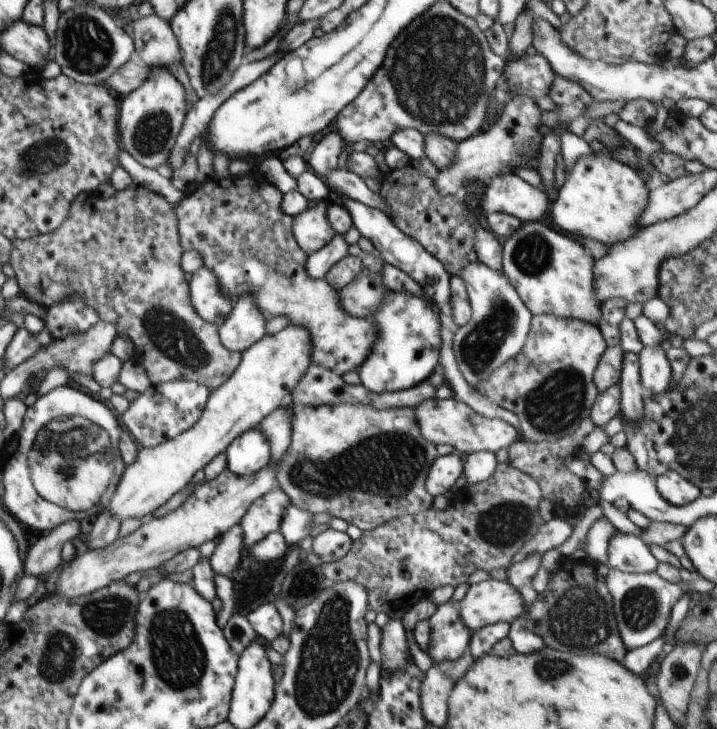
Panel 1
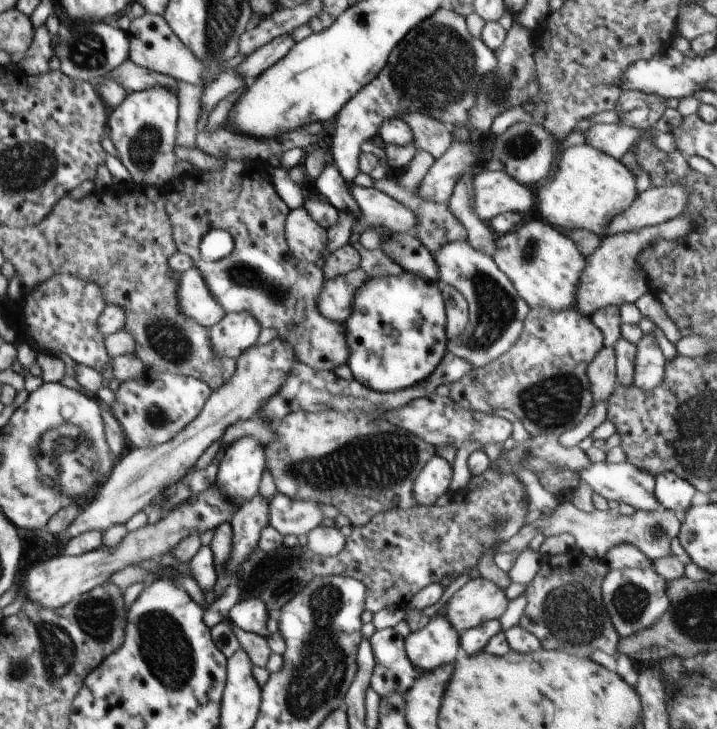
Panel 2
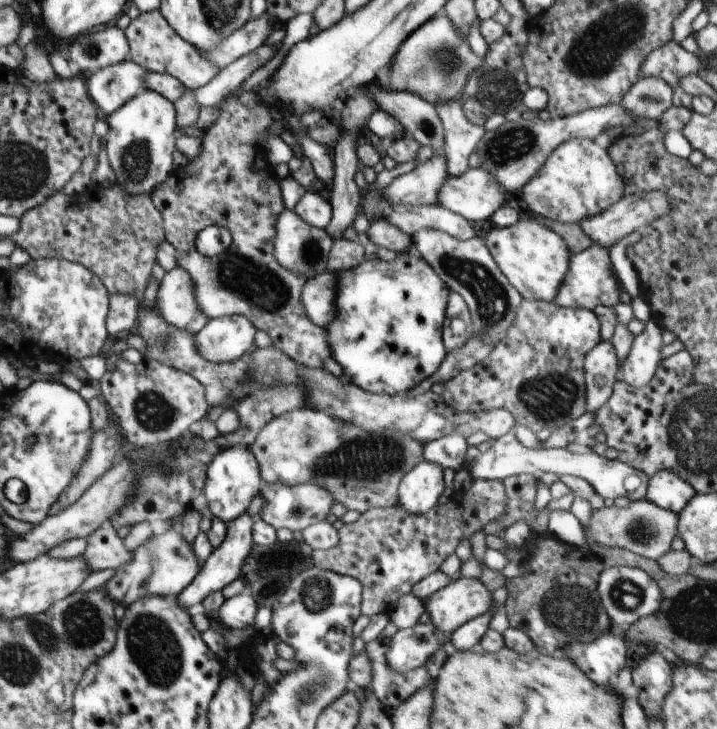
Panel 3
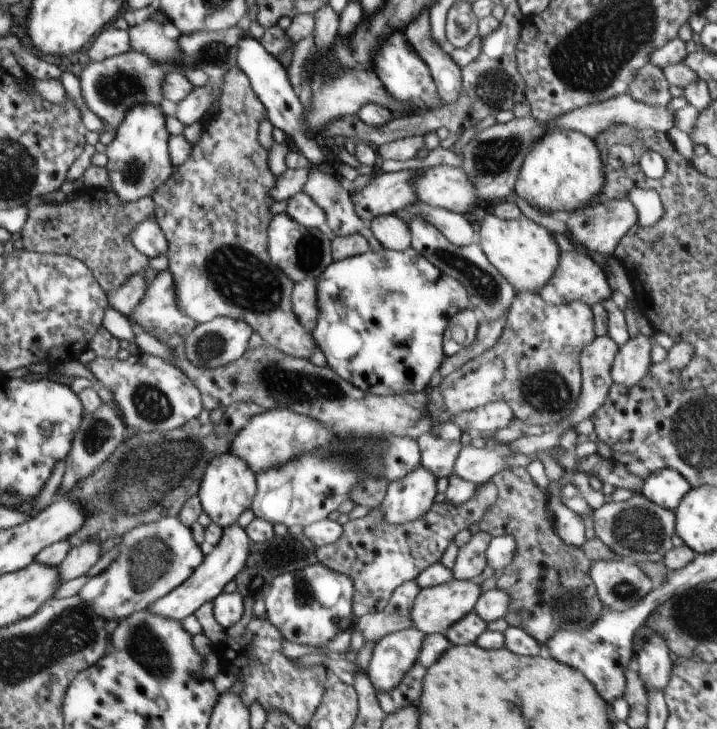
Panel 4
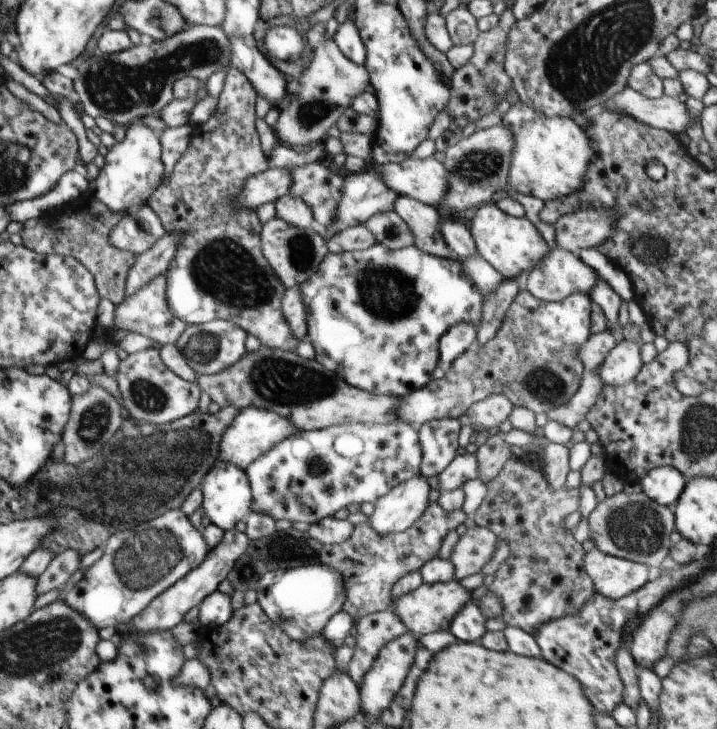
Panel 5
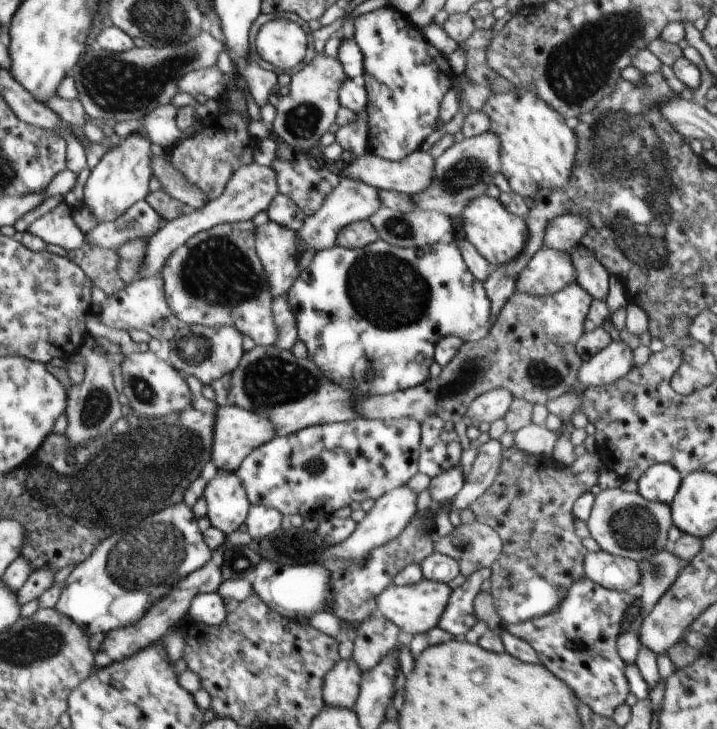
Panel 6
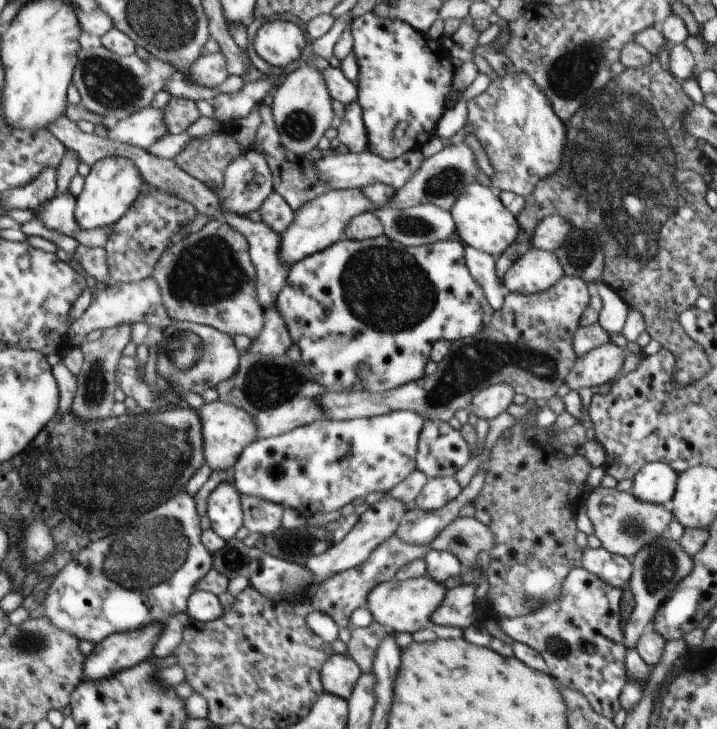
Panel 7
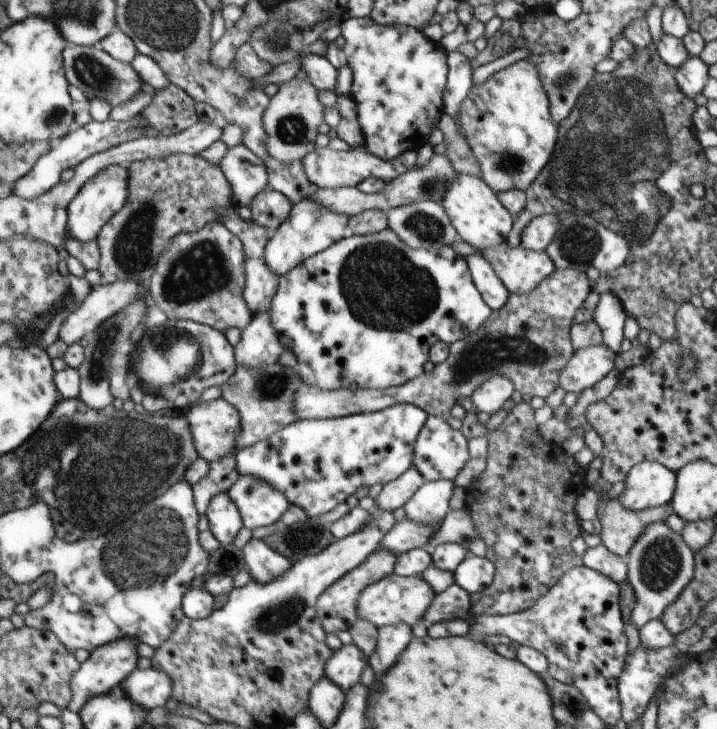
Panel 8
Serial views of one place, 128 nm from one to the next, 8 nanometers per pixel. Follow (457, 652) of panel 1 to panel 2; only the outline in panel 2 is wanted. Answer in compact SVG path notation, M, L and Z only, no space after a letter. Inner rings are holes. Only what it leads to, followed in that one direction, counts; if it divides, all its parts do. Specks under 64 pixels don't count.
M439 612L430 618L421 630L410 632L404 638L405 652L412 667L418 666L424 671L432 671L438 666L456 662L460 648L459 633Z

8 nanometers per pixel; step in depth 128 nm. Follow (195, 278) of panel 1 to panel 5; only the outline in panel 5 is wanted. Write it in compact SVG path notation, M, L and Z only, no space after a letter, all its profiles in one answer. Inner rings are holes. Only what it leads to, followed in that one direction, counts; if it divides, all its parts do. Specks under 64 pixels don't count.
M158 275L132 296L117 300L116 318L114 318L116 329L120 328L128 333L137 332L162 345L176 343L188 325L172 314L167 303L166 286L166 275Z

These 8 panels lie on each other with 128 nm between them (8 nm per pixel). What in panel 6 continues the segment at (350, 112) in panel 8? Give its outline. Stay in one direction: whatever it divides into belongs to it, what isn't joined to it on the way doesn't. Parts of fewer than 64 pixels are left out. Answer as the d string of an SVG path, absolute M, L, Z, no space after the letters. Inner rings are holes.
M356 113L356 119L336 132L336 142L354 157L365 155L369 148L369 127L365 113Z

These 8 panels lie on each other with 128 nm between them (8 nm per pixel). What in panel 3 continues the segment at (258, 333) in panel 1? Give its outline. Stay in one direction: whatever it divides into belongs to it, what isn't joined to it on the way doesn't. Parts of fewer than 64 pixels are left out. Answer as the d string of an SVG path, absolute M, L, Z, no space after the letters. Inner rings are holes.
M244 315L218 317L196 333L195 344L207 361L232 363L254 347L256 330Z

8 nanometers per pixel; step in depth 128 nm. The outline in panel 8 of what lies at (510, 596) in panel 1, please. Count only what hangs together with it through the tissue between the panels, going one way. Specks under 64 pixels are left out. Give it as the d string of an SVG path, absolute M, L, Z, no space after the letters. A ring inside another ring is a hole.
M395 573L384 576L378 582L366 586L358 594L356 610L359 619L370 622L374 627L385 625L394 625L398 622L404 622L408 626L414 626L418 620L421 620L426 614L426 610L432 604L435 592L430 588L430 584L421 577L402 577Z

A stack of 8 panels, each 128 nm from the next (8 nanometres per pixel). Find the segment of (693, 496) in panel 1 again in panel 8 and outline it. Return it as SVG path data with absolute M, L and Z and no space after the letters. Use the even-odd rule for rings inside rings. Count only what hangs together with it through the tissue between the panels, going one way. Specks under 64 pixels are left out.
M644 460L630 468L618 500L632 512L664 506L671 503L675 485L676 473L660 462Z

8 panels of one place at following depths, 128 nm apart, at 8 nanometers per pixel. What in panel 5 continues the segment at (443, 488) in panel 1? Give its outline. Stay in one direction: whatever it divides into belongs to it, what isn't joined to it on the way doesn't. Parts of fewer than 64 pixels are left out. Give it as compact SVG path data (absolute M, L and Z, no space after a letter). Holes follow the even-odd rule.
M418 474L378 498L374 512L368 518L376 534L386 536L404 532L424 514L431 489L426 479Z

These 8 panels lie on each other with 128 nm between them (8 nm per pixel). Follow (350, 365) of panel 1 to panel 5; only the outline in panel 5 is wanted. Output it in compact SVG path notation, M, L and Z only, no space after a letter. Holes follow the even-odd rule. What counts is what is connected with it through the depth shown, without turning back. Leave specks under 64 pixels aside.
M234 66L227 70L223 89L219 96L218 110L210 120L216 120L218 126L210 124L208 128L197 128L191 136L190 146L185 155L178 160L172 176L149 196L149 205L160 218L165 232L178 232L180 242L175 256L170 262L166 275L167 303L176 318L182 319L187 325L199 325L216 319L226 319L240 326L247 334L252 334L260 340L260 344L288 351L296 350L299 340L292 334L288 322L282 316L280 306L284 298L285 288L275 276L274 270L261 251L260 232L263 224L258 220L255 210L250 208L234 208L234 200L246 184L246 178L252 174L268 170L267 156L262 152L261 140L255 122L257 92L251 82Z

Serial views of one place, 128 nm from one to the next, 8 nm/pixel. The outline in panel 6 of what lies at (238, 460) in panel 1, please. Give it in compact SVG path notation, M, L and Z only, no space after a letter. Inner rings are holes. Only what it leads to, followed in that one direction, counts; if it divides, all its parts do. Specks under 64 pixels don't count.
M219 470L203 492L208 520L226 536L245 523L251 503L235 472Z

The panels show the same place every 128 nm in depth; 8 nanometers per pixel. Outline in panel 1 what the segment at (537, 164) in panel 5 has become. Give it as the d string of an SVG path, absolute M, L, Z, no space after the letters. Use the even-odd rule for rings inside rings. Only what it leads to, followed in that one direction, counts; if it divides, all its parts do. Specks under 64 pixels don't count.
M592 154L576 160L566 176L566 182L552 195L548 216L564 232L570 232L580 238L594 238L597 242L610 246L616 242L624 242L638 232L638 218L648 204L648 196L649 189L638 171L614 158Z

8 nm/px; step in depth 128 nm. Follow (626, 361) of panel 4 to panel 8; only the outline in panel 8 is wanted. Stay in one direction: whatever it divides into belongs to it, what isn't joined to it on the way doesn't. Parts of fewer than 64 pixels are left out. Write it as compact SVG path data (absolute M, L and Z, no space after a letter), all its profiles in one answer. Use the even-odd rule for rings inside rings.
M604 345L576 349L560 372L560 388L566 393L582 393L593 387L615 368L616 355Z

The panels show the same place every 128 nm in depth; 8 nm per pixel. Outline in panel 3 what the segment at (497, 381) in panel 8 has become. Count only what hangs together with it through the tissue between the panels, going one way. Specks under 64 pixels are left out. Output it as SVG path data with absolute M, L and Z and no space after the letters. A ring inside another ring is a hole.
M111 184L109 187L102 185L91 185L86 191L80 194L72 195L64 194L64 191L58 191L46 199L46 202L39 207L30 209L28 213L24 213L20 220L20 228L9 236L16 247L21 247L30 254L32 259L64 259L71 263L84 265L92 274L95 274L106 287L110 296L113 294L133 296L140 304L138 311L136 332L143 338L144 351L142 355L151 361L158 361L168 366L177 368L179 371L191 374L205 388L205 397L209 406L208 416L220 411L220 406L230 407L236 400L258 392L266 387L273 387L278 383L287 385L302 385L307 392L306 407L319 411L326 411L333 417L342 419L370 432L378 432L384 429L397 430L404 434L409 434L414 440L423 444L434 439L439 439L448 432L460 432L463 436L482 433L491 441L509 432L510 428L516 422L515 416L504 409L492 409L481 411L480 413L460 413L452 408L448 408L443 401L443 396L433 391L425 392L417 397L409 397L405 394L400 395L379 395L362 390L360 387L352 383L343 383L332 373L328 373L326 369L313 369L299 365L290 357L286 356L276 347L268 347L261 349L253 347L250 351L244 353L237 361L232 363L213 363L202 358L195 344L196 334L189 330L184 330L166 322L161 312L157 309L156 302L153 307L143 307L144 290L146 284L152 276L154 263L157 261L157 250L159 244L165 241L165 230L163 229L163 216L156 208L154 201L151 199L151 193L130 194L126 189Z

